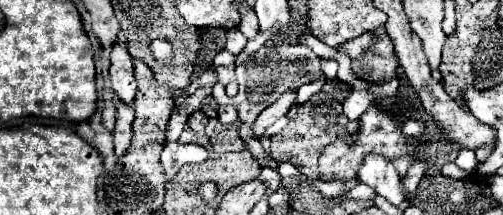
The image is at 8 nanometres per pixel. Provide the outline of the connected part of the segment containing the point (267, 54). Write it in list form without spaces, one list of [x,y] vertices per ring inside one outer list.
[[[286,44],[276,50],[260,48],[250,60],[236,66],[236,76],[238,76],[238,84],[240,84],[240,92],[238,92],[236,100],[238,102],[242,102],[242,98],[248,100],[248,96],[252,92],[272,94],[272,92],[284,92],[286,88],[298,88],[310,80],[316,80],[318,74],[320,74],[320,58],[306,46]]]

